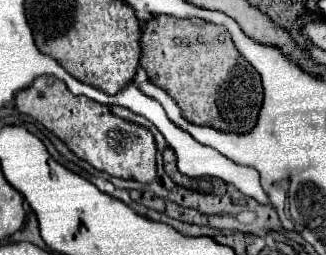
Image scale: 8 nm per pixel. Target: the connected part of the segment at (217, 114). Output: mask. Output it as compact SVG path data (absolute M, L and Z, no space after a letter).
M155 16L145 24L141 32L141 48L143 48L141 66L147 72L149 80L155 86L163 88L173 100L177 100L177 106L181 108L185 120L189 120L191 124L211 126L215 130L233 132L233 134L247 134L253 130L263 104L261 76L239 54L229 32L223 26L215 26L199 18L183 20L173 16Z

